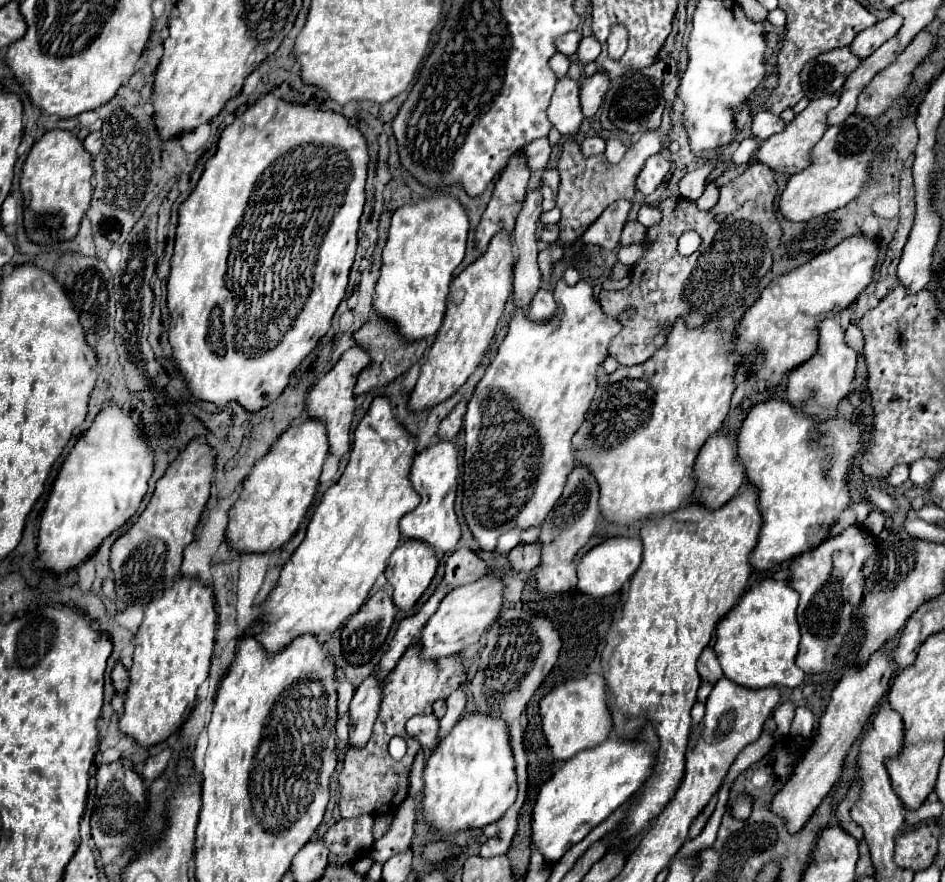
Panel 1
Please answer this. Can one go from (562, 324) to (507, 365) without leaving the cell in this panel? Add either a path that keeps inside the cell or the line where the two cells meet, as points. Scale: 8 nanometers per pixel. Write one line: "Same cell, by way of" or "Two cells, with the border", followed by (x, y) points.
Same cell, by way of (561, 335)

